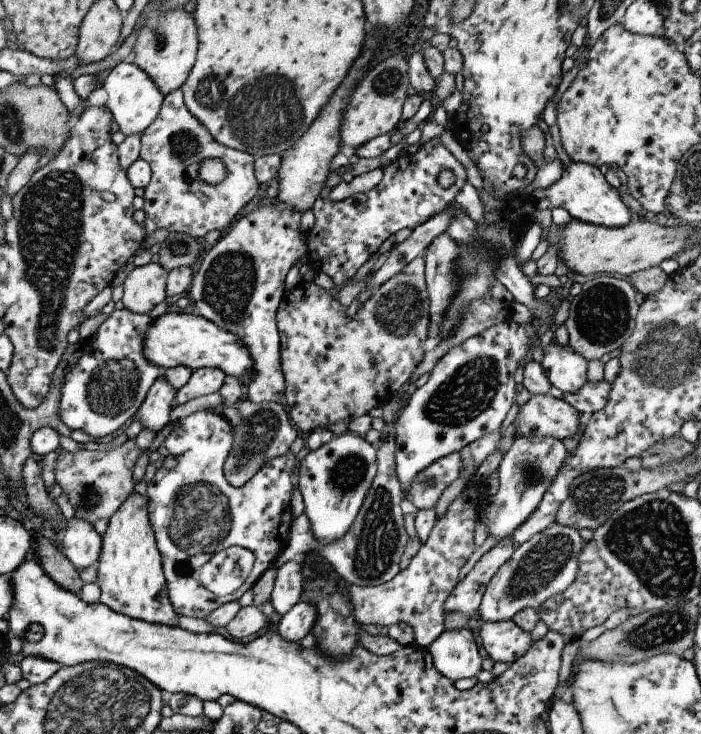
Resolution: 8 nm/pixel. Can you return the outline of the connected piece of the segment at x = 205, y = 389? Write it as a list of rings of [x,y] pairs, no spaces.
[[[201,368],[193,370],[190,380],[180,390],[176,391],[176,402],[182,404],[192,400],[192,398],[200,398],[205,394],[218,392],[224,384],[227,374],[217,368]]]

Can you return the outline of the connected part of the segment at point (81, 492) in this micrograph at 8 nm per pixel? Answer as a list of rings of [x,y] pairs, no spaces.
[[[128,439],[119,448],[104,452],[85,449],[76,453],[60,451],[54,476],[74,508],[74,517],[83,518],[93,525],[100,518],[109,520],[134,491],[133,468],[142,453],[142,448],[138,448],[132,439]]]

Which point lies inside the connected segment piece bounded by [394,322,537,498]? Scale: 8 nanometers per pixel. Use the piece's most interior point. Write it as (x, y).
(471, 388)

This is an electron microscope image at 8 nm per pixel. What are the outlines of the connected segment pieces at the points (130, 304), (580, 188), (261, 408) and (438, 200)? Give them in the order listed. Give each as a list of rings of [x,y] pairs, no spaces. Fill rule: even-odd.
[[[149,262],[135,267],[124,280],[122,304],[136,314],[148,314],[166,298],[168,271],[160,264]]]
[[[571,160],[568,165],[563,164],[563,168],[561,177],[554,184],[548,188],[537,188],[532,193],[537,208],[552,210],[561,206],[576,220],[605,227],[620,228],[632,222],[632,212],[622,202],[619,189],[610,186],[597,166]]]
[[[244,397],[236,407],[243,421],[240,426],[233,427],[232,448],[224,461],[223,471],[232,486],[243,487],[265,463],[290,451],[298,432],[283,402],[253,403]]]
[[[434,136],[423,144],[415,154],[402,152],[395,161],[391,161],[387,167],[382,169],[382,180],[368,192],[355,193],[346,200],[336,202],[332,199],[318,197],[311,208],[315,216],[315,224],[312,229],[305,233],[308,252],[306,263],[314,272],[324,272],[324,274],[331,276],[336,285],[342,284],[345,280],[351,280],[358,272],[358,268],[373,254],[376,254],[380,245],[392,234],[396,234],[398,230],[404,230],[404,228],[411,228],[413,231],[452,204],[454,196],[467,183],[465,165],[442,144],[440,136]],[[444,169],[452,170],[456,175],[456,183],[449,189],[442,188],[438,183],[438,174]]]

